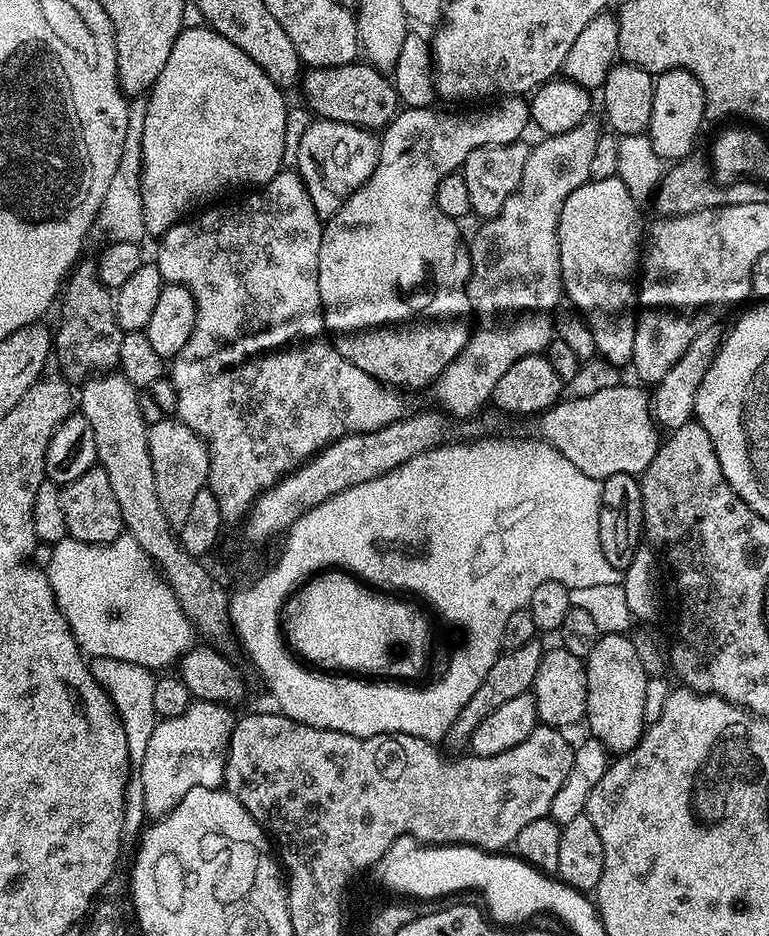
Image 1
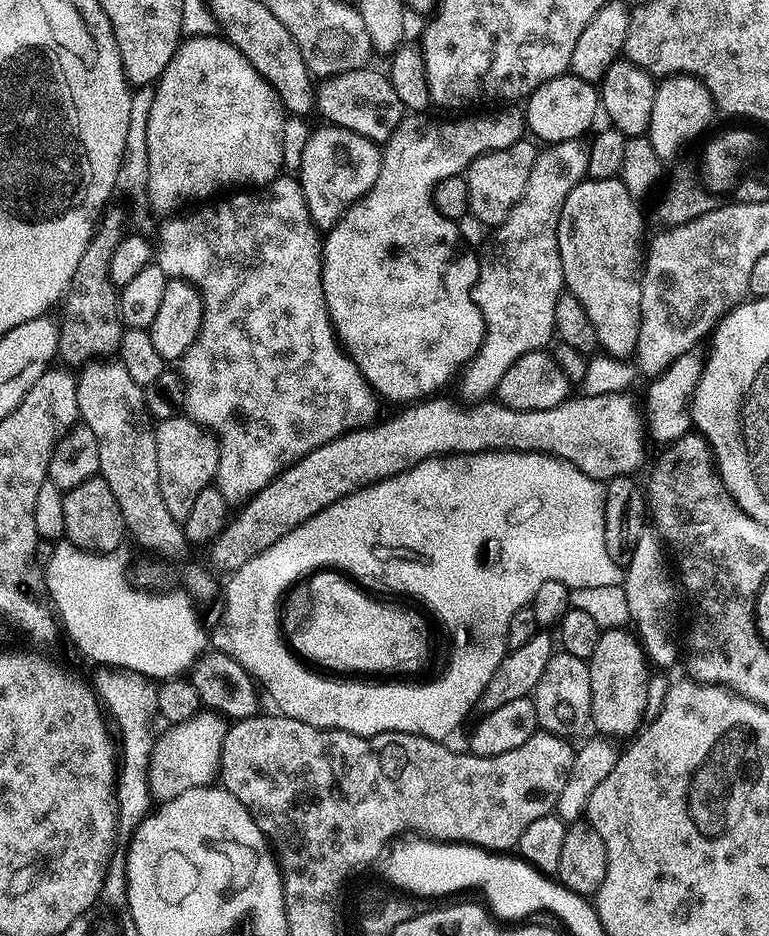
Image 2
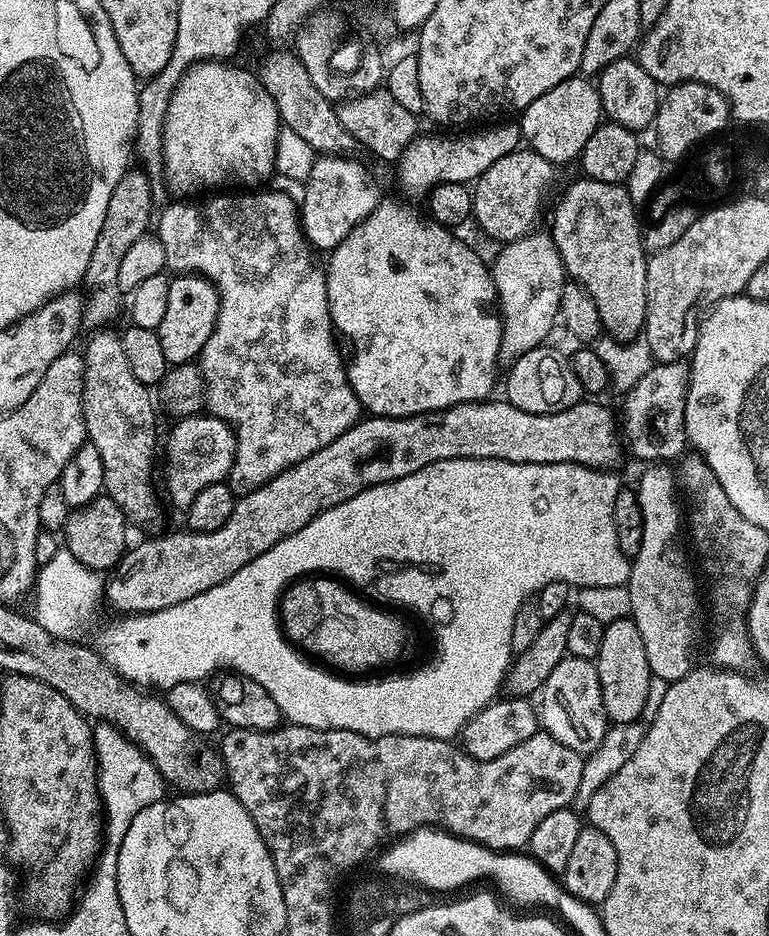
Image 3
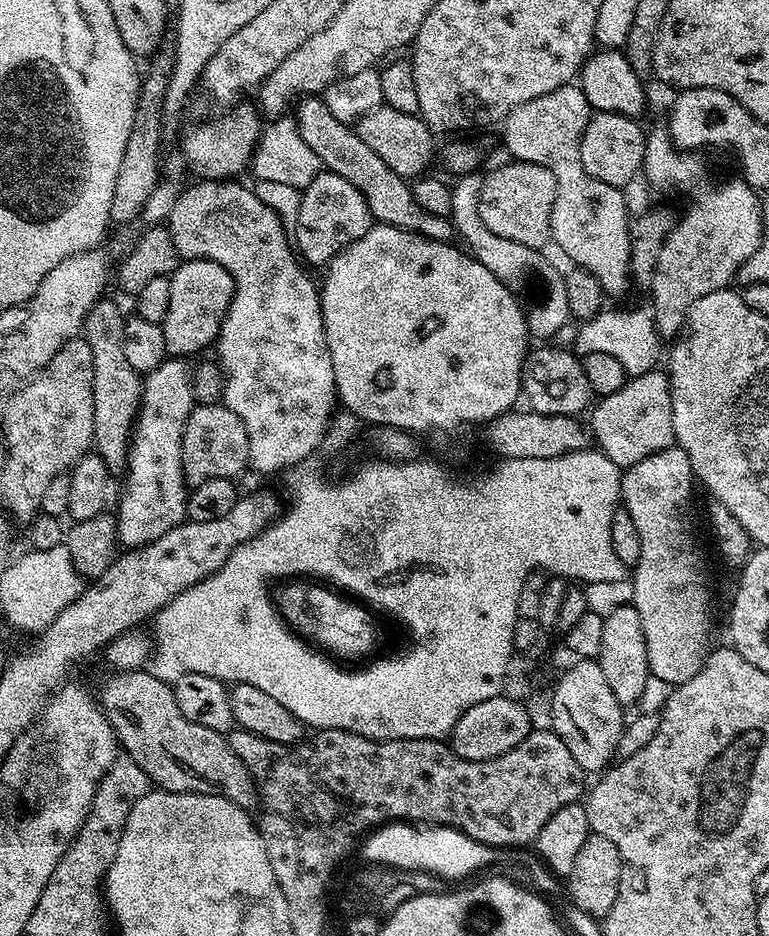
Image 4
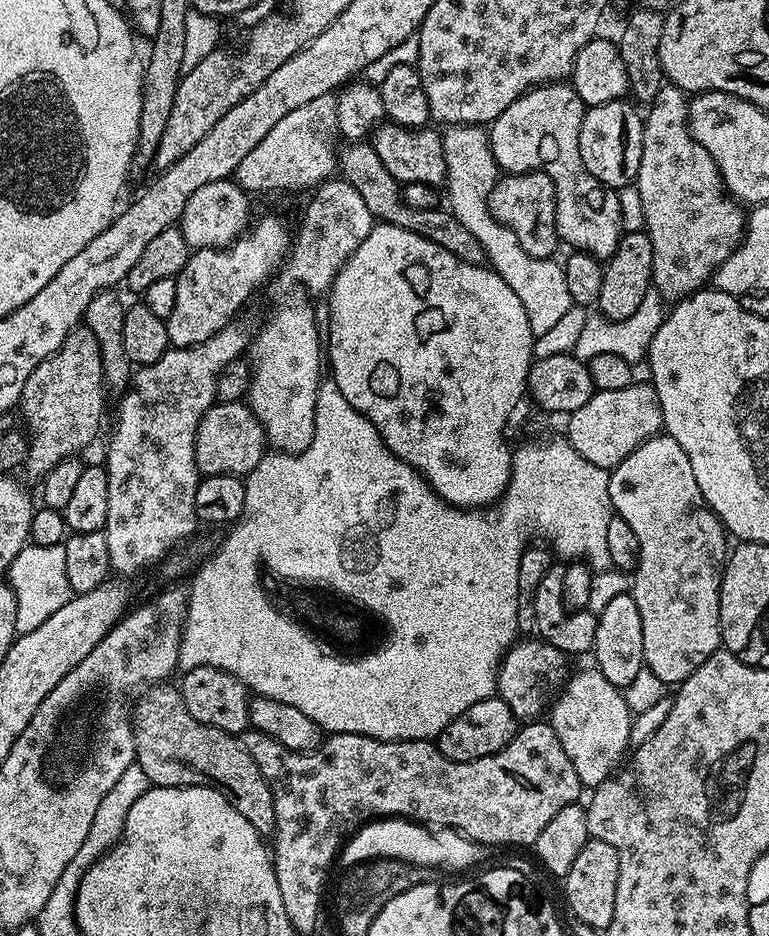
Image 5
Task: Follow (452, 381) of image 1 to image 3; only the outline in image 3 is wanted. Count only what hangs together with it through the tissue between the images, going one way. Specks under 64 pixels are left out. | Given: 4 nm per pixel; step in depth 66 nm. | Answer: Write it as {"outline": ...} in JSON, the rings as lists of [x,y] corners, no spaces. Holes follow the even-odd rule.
{"outline":[[[540,232],[525,234],[519,240],[505,243],[501,252],[495,255],[490,264],[490,275],[494,289],[495,303],[500,303],[498,315],[502,321],[500,330],[500,360],[511,362],[526,350],[539,348],[545,343],[544,340],[552,332],[552,327],[557,327],[560,314],[560,299],[566,283],[564,264],[560,261],[560,252],[551,235]]]}

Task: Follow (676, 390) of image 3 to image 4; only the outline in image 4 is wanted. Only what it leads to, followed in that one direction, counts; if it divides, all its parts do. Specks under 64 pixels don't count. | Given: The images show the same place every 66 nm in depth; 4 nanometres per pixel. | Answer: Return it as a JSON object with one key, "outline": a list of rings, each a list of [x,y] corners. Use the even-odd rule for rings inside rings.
{"outline":[[[653,370],[631,377],[622,390],[599,397],[591,412],[590,436],[595,447],[621,470],[676,444],[672,425],[672,391],[663,371]]]}

